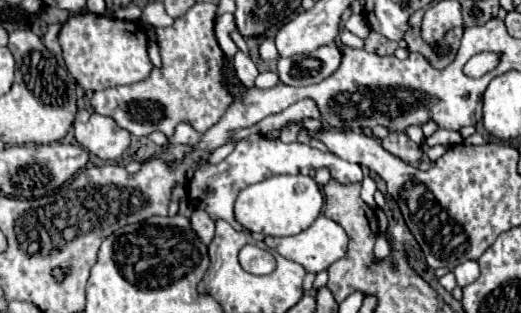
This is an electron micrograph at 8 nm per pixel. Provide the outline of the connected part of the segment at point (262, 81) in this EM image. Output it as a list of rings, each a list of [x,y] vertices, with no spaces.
[[[262,72],[256,80],[254,80],[254,86],[256,88],[272,88],[278,84],[278,76],[274,72]]]

